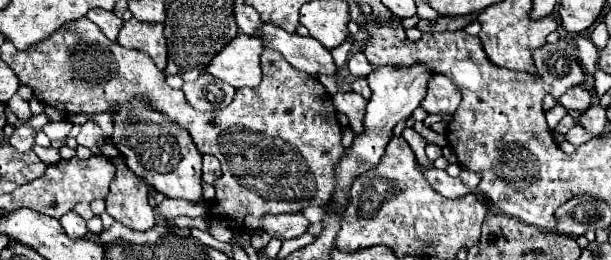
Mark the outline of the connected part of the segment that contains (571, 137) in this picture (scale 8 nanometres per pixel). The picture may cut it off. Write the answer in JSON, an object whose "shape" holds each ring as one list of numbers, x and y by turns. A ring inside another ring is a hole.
{"shape":[[575,125,575,127,565,135,565,139,567,139,571,145,575,145,575,147,577,147,577,145,581,145,581,143,583,143,583,141,587,141,587,139,591,141,591,139,593,139,593,135,591,135,591,133,587,133,583,127]]}

